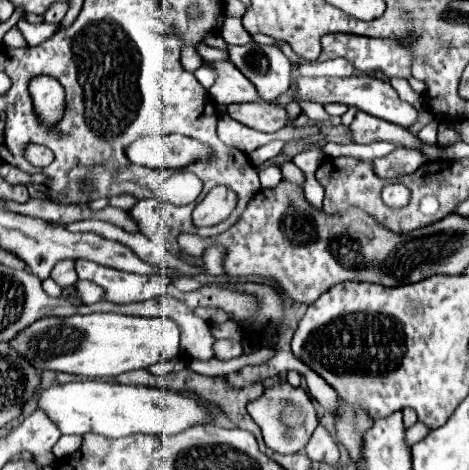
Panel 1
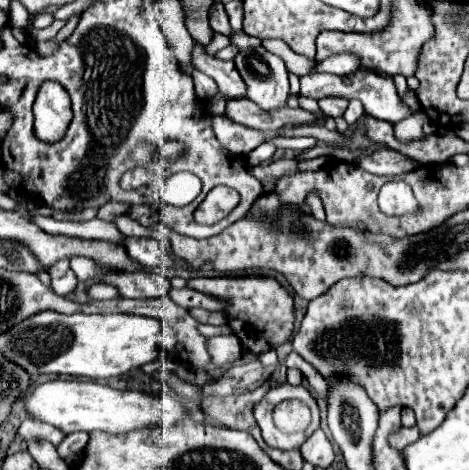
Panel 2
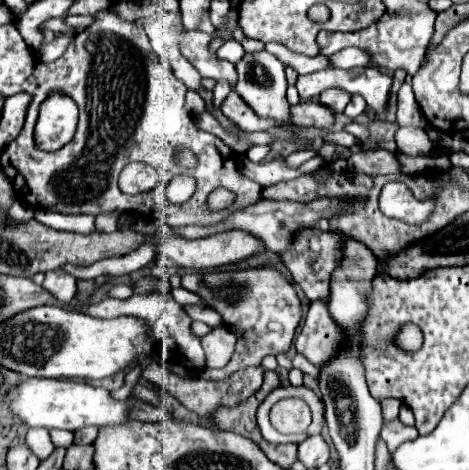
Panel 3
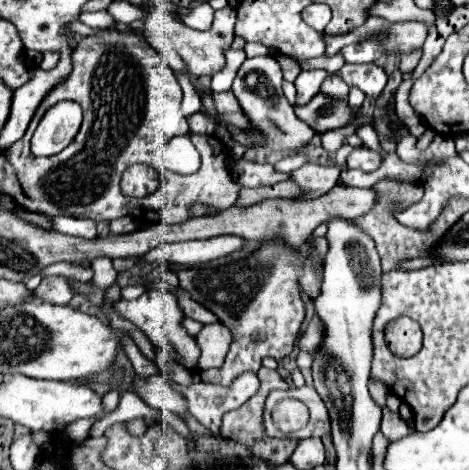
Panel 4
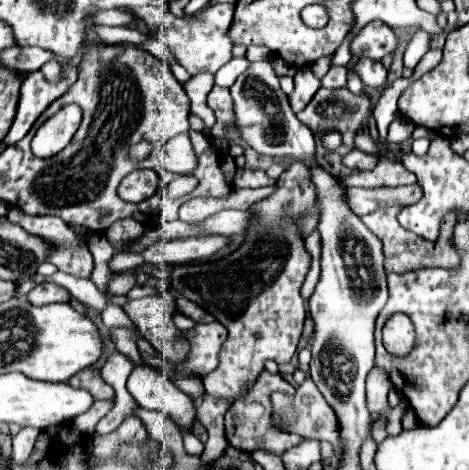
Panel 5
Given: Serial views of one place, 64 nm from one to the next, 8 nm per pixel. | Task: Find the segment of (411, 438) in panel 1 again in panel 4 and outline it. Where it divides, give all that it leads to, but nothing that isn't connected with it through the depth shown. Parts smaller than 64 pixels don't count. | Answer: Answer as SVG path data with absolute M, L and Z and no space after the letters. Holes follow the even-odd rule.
M388 410L382 412L382 428L380 430L384 432L384 436L388 440L400 440L402 436L412 432L398 412L388 412Z

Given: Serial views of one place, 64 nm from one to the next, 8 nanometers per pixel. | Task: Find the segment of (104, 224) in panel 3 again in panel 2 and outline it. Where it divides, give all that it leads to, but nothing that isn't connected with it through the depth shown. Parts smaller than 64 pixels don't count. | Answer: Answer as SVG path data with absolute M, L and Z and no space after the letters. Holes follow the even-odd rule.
M110 201L99 209L97 217L108 222L114 222L116 215L127 213L129 208L130 206L126 203Z

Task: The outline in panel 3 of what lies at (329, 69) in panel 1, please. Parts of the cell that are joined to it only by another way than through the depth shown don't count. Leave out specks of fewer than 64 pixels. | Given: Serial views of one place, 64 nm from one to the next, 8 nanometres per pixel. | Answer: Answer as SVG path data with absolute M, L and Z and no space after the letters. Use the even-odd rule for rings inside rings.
M344 48L330 56L330 62L334 68L356 68L356 66L368 66L370 56L368 52L360 52L360 48Z

